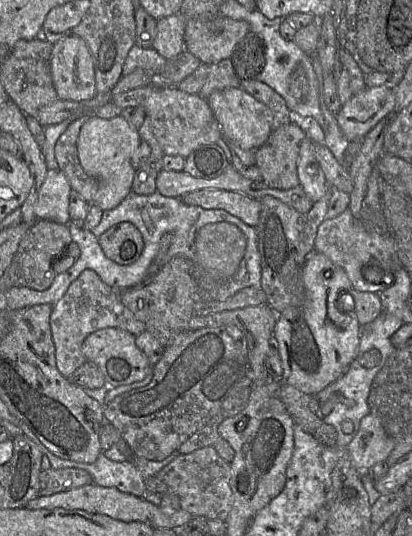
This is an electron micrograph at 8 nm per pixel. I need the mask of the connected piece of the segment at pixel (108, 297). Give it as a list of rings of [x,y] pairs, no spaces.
[[[91,269],[84,270],[70,284],[64,296],[53,305],[50,327],[55,346],[56,365],[66,378],[87,361],[81,347],[85,338],[92,332],[102,328],[120,328],[138,336],[146,331],[145,324],[122,303],[119,290],[104,283]]]

